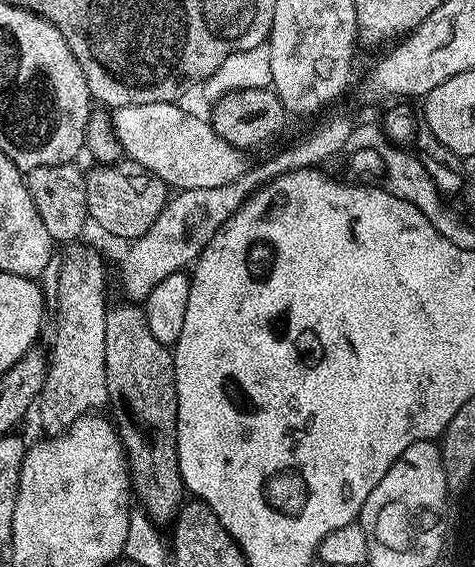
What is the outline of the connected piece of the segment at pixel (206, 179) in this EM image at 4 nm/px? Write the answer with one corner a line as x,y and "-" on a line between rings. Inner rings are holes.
179,102
151,103
150,105
126,105
111,112
112,128
122,145
125,156
131,162
142,165
147,171
153,171
169,188
185,191
186,189
218,189
218,185
230,185
242,173
247,171
250,163
246,161
245,152
232,147
222,137
218,137
207,118
199,119
180,108

